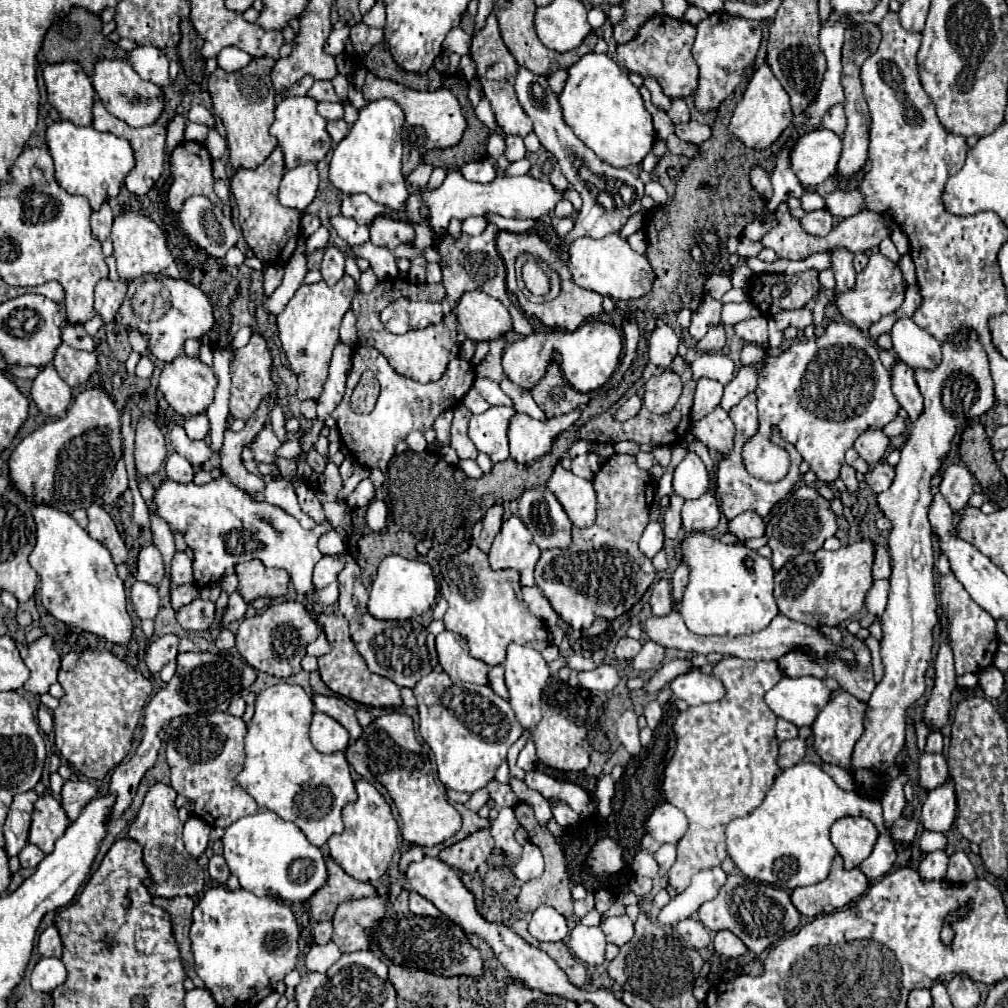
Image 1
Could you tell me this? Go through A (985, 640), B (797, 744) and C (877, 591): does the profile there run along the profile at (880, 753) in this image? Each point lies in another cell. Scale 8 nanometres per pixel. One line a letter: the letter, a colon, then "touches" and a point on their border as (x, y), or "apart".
A: touches (937, 596)
B: apart
C: touches (887, 599)

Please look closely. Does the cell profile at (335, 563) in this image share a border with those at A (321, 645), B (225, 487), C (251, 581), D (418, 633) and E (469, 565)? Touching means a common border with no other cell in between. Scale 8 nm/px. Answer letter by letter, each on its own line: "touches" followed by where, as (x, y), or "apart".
A: apart
B: touches (313, 571)
C: apart
D: touches (342, 567)
E: apart

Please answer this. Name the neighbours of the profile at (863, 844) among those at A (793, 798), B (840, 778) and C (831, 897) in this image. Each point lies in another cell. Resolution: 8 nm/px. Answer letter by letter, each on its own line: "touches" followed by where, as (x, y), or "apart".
A: touches (847, 817)
B: apart
C: touches (843, 863)

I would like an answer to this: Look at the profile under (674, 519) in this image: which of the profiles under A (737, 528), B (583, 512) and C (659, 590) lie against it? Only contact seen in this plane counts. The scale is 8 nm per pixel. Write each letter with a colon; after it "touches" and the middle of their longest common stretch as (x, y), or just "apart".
A: apart
B: apart
C: apart

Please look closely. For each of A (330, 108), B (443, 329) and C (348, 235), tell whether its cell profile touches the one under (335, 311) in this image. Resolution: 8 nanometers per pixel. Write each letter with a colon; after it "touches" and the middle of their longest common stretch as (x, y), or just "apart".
A: apart
B: touches (352, 299)
C: apart

